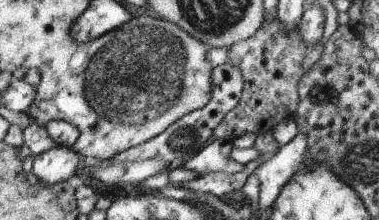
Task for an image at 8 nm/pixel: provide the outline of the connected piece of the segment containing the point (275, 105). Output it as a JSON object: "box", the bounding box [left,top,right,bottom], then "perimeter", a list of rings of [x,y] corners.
{"box":[210,18,322,142],"perimeter":[[[277,18],[264,19],[261,27],[245,39],[229,46],[226,62],[239,67],[242,75],[242,89],[237,105],[228,111],[220,124],[213,129],[210,140],[232,142],[247,131],[254,134],[272,131],[282,121],[293,118],[298,104],[297,82],[306,71],[309,71],[320,56],[322,45],[305,45],[297,29],[293,33],[283,33]]]}

